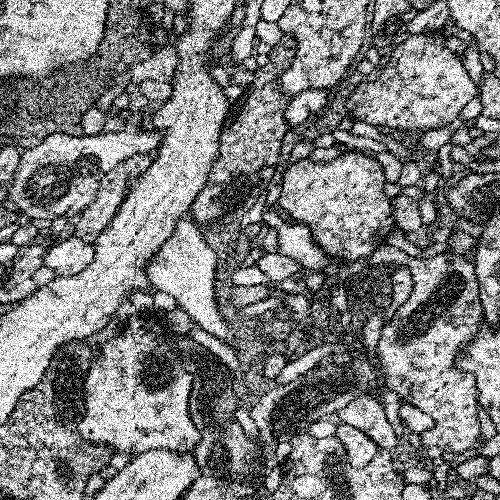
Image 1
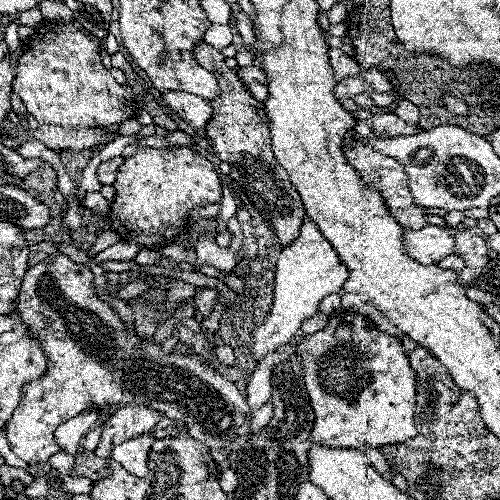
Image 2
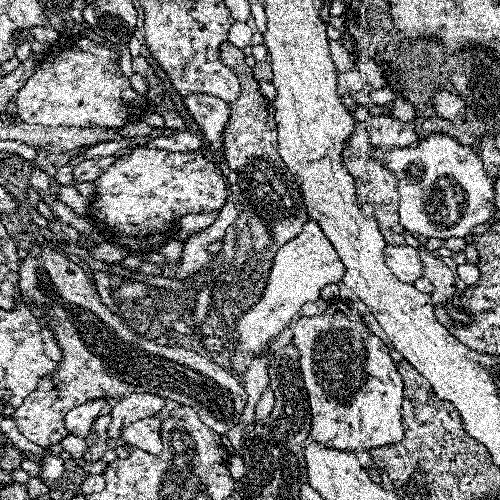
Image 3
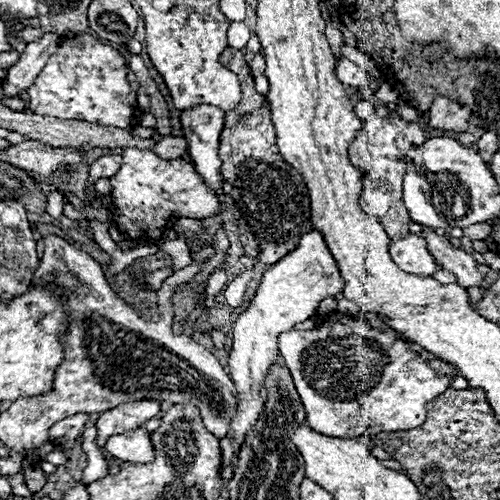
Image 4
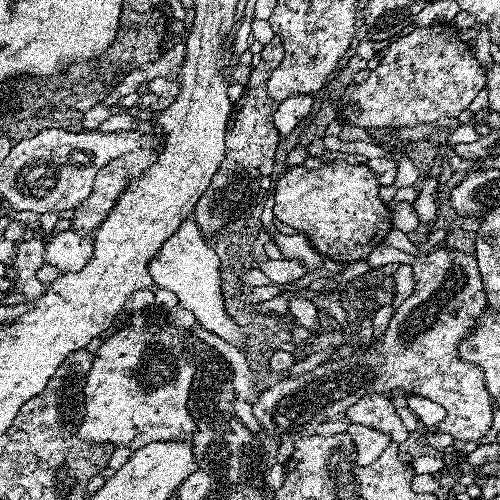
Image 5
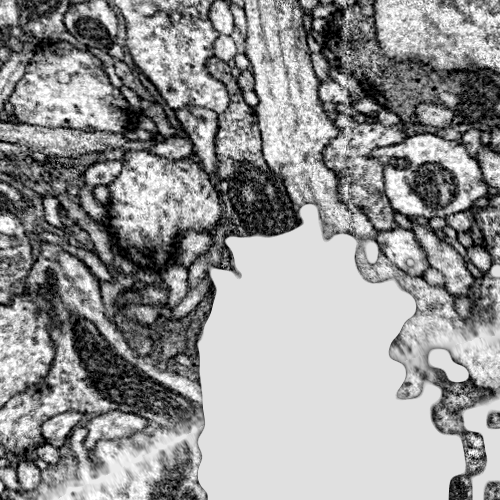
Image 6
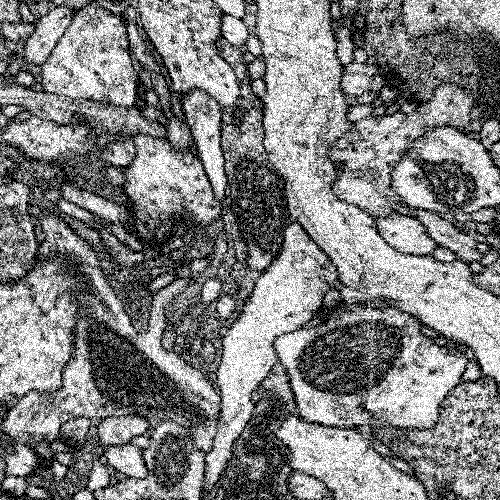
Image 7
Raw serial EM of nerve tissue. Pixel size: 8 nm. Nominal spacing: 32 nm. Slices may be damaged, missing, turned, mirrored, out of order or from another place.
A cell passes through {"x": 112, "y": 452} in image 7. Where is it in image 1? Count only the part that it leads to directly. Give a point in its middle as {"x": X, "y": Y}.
{"x": 361, "y": 450}

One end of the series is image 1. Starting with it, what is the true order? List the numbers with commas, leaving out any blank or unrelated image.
1, 5, 2, 3, 6, 4, 7

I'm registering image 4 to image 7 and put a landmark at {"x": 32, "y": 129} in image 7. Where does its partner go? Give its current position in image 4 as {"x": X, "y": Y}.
{"x": 25, "y": 150}

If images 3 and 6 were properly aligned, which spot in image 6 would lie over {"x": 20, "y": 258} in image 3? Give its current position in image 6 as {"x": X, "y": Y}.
{"x": 32, "y": 257}

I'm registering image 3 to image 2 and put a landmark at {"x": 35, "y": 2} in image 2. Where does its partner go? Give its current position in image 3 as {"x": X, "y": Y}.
{"x": 51, "y": 20}

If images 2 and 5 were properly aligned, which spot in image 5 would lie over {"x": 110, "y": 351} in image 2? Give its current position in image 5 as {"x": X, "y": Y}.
{"x": 396, "y": 346}

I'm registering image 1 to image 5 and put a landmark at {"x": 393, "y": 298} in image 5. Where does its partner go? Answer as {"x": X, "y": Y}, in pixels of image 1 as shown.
{"x": 389, "y": 301}

